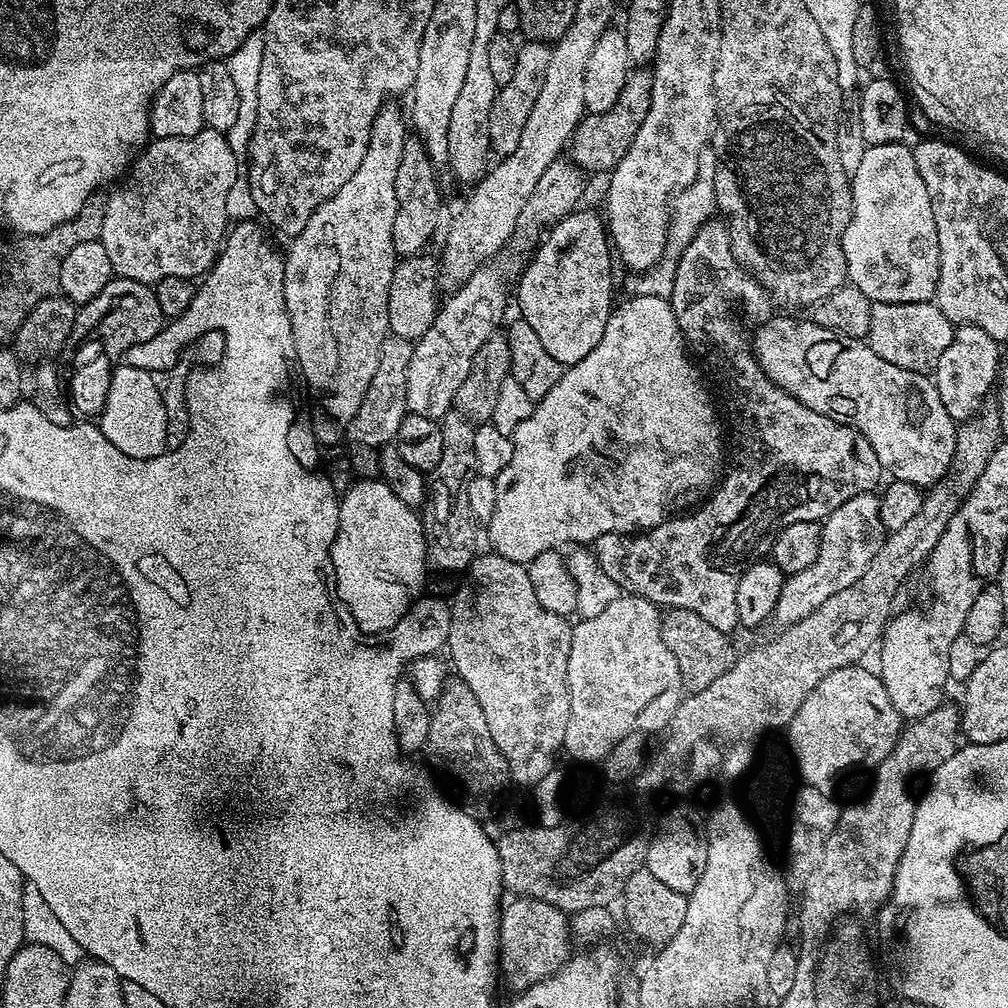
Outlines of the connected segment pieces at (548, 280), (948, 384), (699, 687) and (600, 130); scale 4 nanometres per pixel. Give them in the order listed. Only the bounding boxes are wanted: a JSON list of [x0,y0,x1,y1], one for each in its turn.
[[514,210,614,366],[934,324,1002,422],[660,608,734,693],[572,68,652,172]]

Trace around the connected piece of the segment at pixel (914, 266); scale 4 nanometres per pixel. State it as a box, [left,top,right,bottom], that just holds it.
[842,142,940,304]

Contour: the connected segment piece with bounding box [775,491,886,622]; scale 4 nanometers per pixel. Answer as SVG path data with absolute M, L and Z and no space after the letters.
M875 491L863 492L842 502L842 506L823 521L820 550L814 566L793 572L785 579L775 615L781 616L784 622L791 622L822 606L822 602L838 594L838 590L854 586L854 582L862 578L866 566L870 566L874 554L878 554L878 546L882 546L885 535L886 529L880 517L880 496Z

